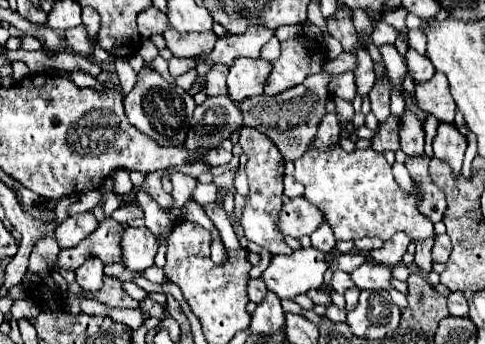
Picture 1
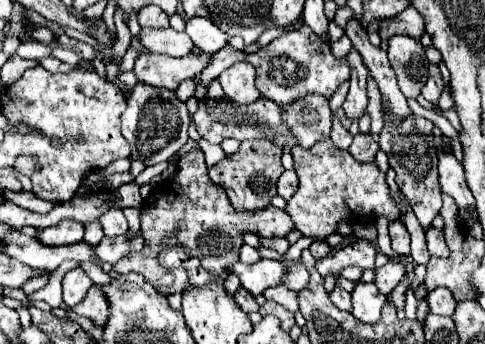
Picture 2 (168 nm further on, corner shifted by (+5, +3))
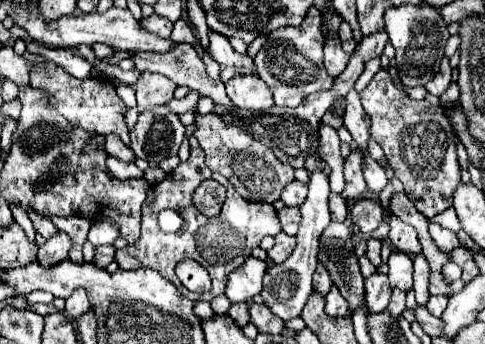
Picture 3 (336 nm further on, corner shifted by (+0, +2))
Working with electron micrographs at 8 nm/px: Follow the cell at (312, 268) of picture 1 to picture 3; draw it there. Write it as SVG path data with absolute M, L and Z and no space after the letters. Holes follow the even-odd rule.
M249 257L241 267L237 267L229 279L225 295L231 303L251 301L263 289L263 275L267 271L267 263L255 257Z

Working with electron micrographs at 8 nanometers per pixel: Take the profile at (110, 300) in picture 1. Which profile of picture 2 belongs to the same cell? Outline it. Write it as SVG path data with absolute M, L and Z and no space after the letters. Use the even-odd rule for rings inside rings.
M92 286L88 290L86 298L74 308L74 312L92 320L94 328L102 328L108 320L108 302L104 300L104 296L100 296L100 290L96 286Z

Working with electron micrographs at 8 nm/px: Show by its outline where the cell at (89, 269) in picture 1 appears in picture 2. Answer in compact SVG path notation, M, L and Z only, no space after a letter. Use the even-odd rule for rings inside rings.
M82 268L70 270L62 278L62 300L64 300L64 304L68 308L74 308L86 296L90 286L92 286L92 280L82 272Z

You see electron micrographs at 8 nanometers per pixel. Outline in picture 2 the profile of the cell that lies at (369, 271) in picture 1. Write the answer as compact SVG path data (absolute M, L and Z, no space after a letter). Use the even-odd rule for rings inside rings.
M390 258L386 266L376 270L374 284L380 288L382 294L388 294L392 288L398 286L404 274L406 274L406 262L402 258Z

